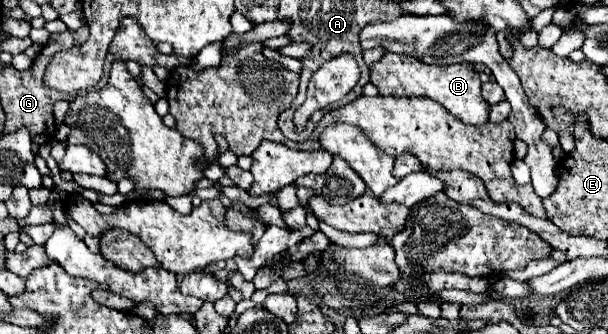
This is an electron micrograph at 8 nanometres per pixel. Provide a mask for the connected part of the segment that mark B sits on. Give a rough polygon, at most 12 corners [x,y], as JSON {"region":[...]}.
{"region":[[384,54],[380,96],[424,96],[458,120],[488,122],[474,64],[428,66]]}

